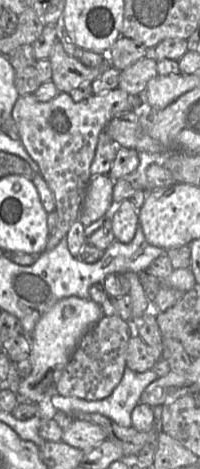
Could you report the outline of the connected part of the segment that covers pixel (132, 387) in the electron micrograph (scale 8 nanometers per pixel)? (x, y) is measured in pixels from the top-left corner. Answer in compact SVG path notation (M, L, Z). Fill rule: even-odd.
M126 367L123 378L113 392L106 398L87 401L77 397L65 397L55 394L51 403L57 410L67 414L76 412L98 413L108 417L121 427L132 426L131 413L139 404L143 391L159 376L151 369L138 373Z

